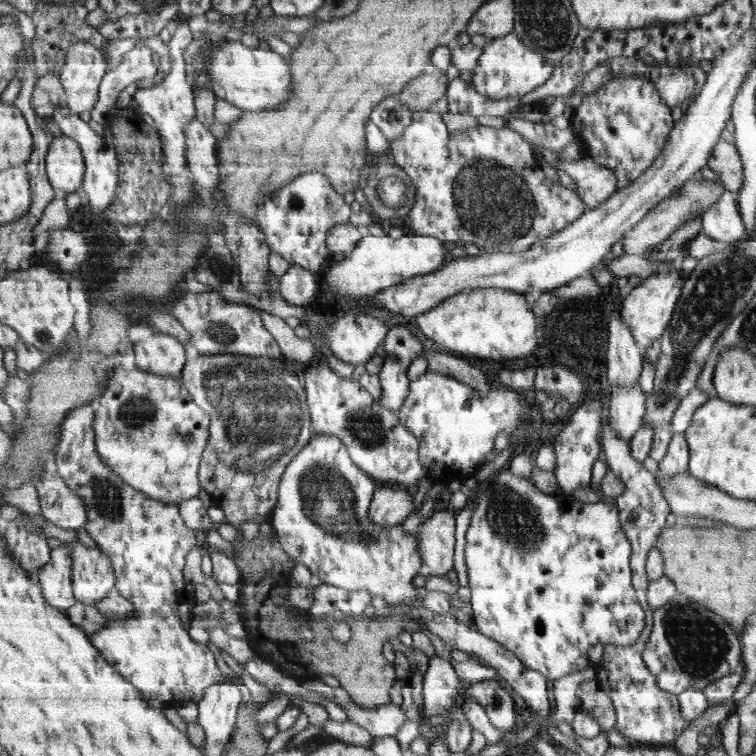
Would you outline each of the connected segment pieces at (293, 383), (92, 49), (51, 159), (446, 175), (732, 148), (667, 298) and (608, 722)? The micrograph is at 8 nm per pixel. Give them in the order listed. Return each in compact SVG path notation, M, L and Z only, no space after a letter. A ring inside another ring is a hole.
M193 345L187 347L187 364L182 373L182 383L192 394L197 405L211 417L211 438L200 464L202 489L221 506L227 522L240 529L247 519L272 516L277 504L281 478L293 458L304 450L315 436L308 393L297 376L283 370L282 362L269 357L243 356L241 354L202 355Z
M85 41L74 44L65 54L65 66L59 73L68 108L77 114L87 112L87 110L91 112L100 98L100 86L108 71L109 68L107 67L107 61L105 61L104 52L99 47Z
M62 133L54 137L46 156L48 182L56 192L71 194L83 187L86 160L77 140Z
M437 110L429 111L414 111L413 122L411 126L407 126L405 134L397 140L391 140L391 156L395 159L397 166L403 168L405 173L411 176L415 187L417 187L417 200L411 208L411 212L405 216L403 226L409 233L414 233L421 236L434 236L441 239L446 244L450 245L451 241L464 240L466 243L475 244L479 249L483 249L485 253L523 253L532 250L533 246L539 243L539 240L545 240L549 236L556 235L557 232L563 231L571 224L575 223L577 218L583 216L583 212L587 209L586 202L569 188L565 188L554 184L553 180L546 178L541 170L540 161L537 160L532 144L511 126L500 129L478 125L466 130L455 131L451 134L447 130L445 121L443 121L443 113L438 113Z
M719 140L708 166L719 176L727 191L739 193L745 184L745 167L735 143Z
M678 267L677 270L670 270L642 280L641 285L635 286L621 299L622 320L632 329L633 337L643 348L651 346L655 340L659 340L665 334L665 330L676 315L677 304L684 295L685 286L685 276Z
M600 688L595 692L583 692L579 689L581 710L595 716L595 720L600 724L605 732L615 728L618 721L618 714L613 699Z

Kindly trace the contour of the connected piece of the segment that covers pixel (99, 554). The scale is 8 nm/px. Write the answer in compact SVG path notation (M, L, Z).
M77 540L68 544L73 556L76 599L83 604L97 606L117 586L112 558L101 549L89 548Z

